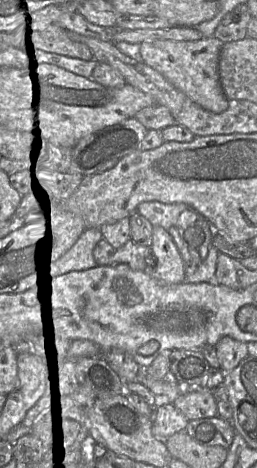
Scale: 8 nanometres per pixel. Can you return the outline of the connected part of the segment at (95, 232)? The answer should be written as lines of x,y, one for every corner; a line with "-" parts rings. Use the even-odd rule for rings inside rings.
86,228
75,244
58,260
33,273
30,279
47,278
97,266
93,257
96,244
103,238
100,228

